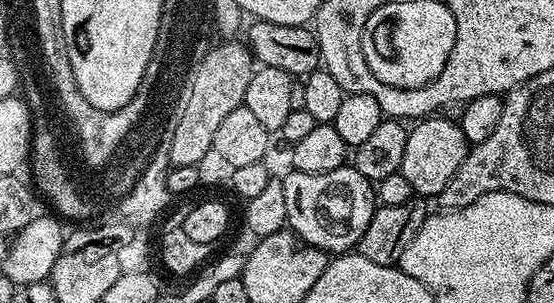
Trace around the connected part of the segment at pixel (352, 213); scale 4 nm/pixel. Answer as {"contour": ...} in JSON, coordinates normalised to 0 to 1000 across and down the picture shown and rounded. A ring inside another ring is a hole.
{"contour":[[[623,545],[610,558],[596,558],[596,571],[545,571],[532,558],[511,581],[516,624],[518,746],[547,802],[570,815],[587,835],[628,835],[648,805],[661,743],[668,743],[668,716],[682,680],[673,594],[653,584],[646,558]]]}

